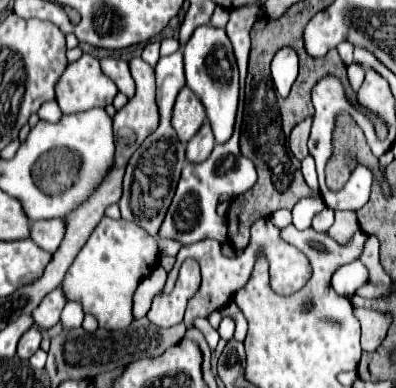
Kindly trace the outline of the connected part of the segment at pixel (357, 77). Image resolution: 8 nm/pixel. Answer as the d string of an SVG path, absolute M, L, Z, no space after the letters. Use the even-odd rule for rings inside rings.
M349 66L347 68L347 74L349 74L349 82L351 82L351 88L353 90L357 90L359 86L361 86L361 82L363 82L363 76L365 76L365 68L361 68L361 66Z

